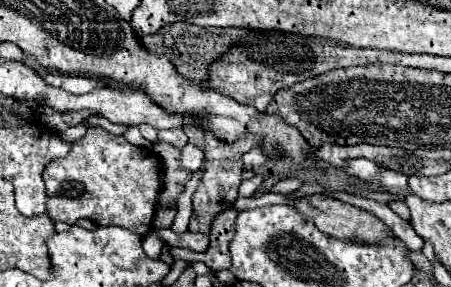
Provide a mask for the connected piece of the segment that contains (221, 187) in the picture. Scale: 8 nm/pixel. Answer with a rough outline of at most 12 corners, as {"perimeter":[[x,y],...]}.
{"perimeter":[[204,129],[200,185],[192,195],[190,233],[210,233],[218,213],[232,207],[242,183],[242,155],[258,147],[216,139]]}

